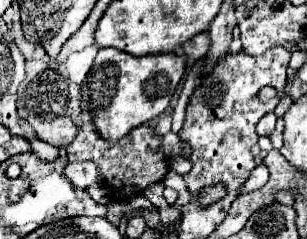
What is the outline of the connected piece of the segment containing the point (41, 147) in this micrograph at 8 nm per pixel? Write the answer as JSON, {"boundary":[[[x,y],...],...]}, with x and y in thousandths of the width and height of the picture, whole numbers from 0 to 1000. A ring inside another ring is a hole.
{"boundary":[[[121,573],[107,586],[91,586],[104,615],[104,636],[134,669],[150,678],[173,674],[192,640],[192,619],[163,607],[160,598],[127,586]]]}

